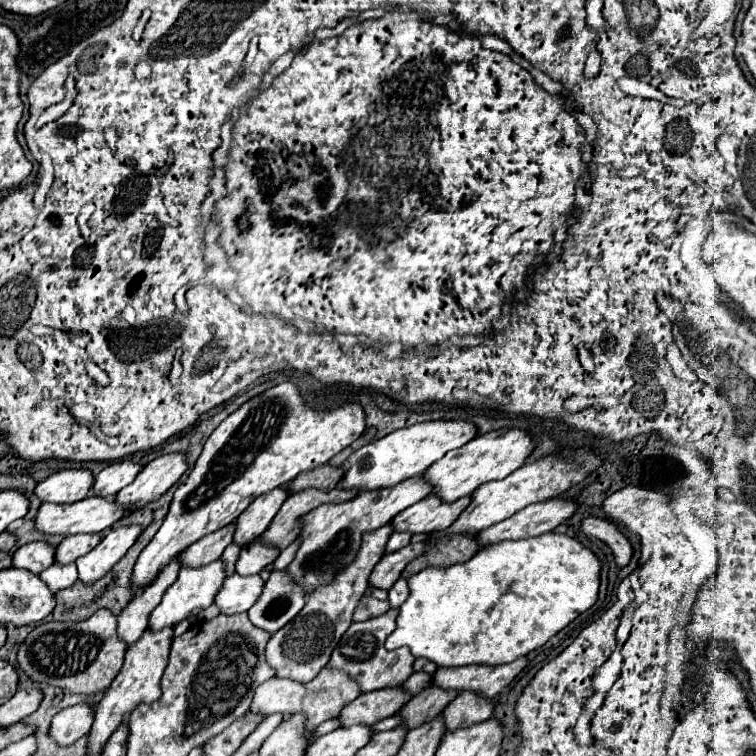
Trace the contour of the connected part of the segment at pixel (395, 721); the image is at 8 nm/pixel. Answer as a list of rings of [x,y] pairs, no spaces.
[[[395,714],[389,718],[386,718],[373,726],[373,734],[377,734],[382,731],[387,731],[396,728],[402,722],[402,717]]]

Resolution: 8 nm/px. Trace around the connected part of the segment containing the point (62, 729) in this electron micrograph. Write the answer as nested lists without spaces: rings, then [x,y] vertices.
[[[87,702],[63,708],[51,722],[51,738],[61,746],[69,746],[91,730],[95,708]]]

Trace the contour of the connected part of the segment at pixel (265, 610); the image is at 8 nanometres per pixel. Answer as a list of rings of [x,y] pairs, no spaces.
[[[285,570],[271,572],[263,594],[249,610],[249,618],[257,628],[263,628],[273,634],[287,622],[291,622],[305,606],[305,594],[289,576],[291,574]]]

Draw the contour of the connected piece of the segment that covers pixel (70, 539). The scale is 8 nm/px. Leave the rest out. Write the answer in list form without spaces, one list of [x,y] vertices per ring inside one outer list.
[[[73,534],[67,536],[59,546],[57,546],[57,562],[59,564],[71,564],[77,558],[85,556],[89,550],[93,550],[101,542],[99,534]]]

